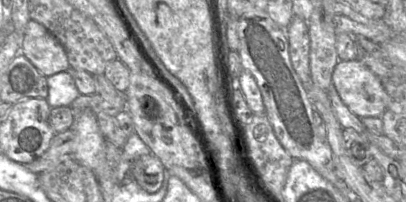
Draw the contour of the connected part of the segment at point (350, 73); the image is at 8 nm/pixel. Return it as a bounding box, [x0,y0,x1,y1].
[332,60,390,117]

